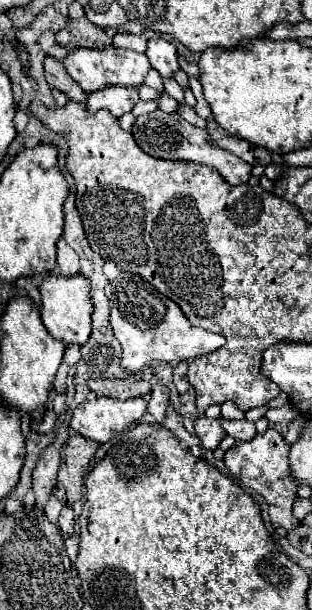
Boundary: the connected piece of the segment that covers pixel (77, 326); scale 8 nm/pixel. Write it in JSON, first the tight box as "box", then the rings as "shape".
{"box":[40,274,92,346],"shape":[[[50,274],[50,276],[46,276],[44,284],[40,286],[40,294],[42,294],[40,314],[42,314],[42,322],[44,322],[46,330],[50,332],[50,336],[54,340],[64,342],[66,346],[70,346],[70,344],[84,346],[92,332],[92,326],[90,326],[92,300],[90,300],[90,286],[88,286],[86,278],[80,274],[70,276],[70,278]]]}

